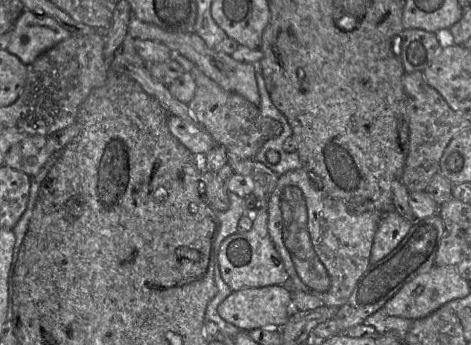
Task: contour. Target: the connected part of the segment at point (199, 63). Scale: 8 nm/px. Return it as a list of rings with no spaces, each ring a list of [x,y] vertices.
[[[136,17],[131,19],[129,35],[134,39],[151,40],[164,44],[174,53],[179,53],[188,58],[195,67],[224,90],[237,93],[255,106],[260,106],[261,98],[256,78],[257,64],[237,62],[231,56],[219,53],[214,48],[207,46],[204,40],[195,33],[171,33],[156,25],[142,22]]]

